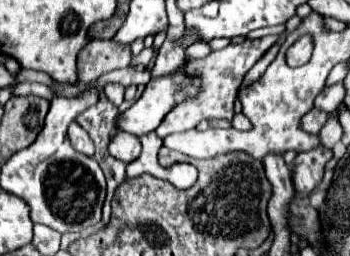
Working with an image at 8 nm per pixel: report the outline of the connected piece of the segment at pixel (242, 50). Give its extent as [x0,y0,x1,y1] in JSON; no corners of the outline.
[156,38,266,136]

